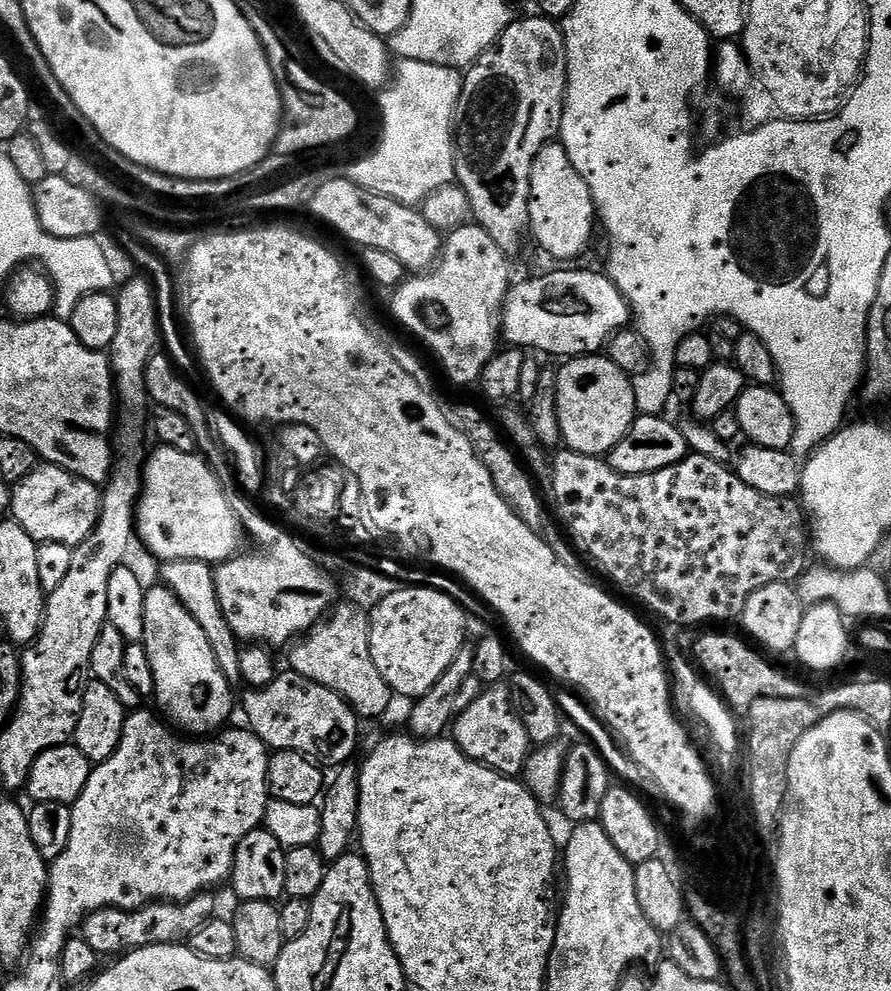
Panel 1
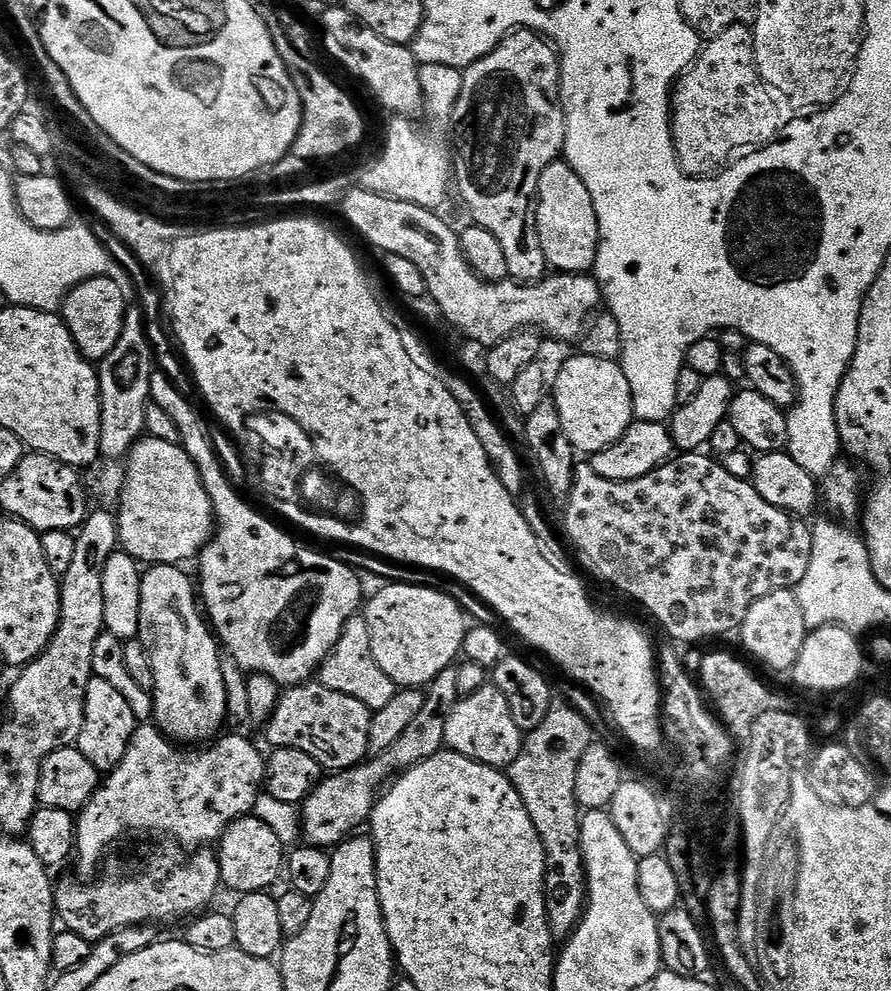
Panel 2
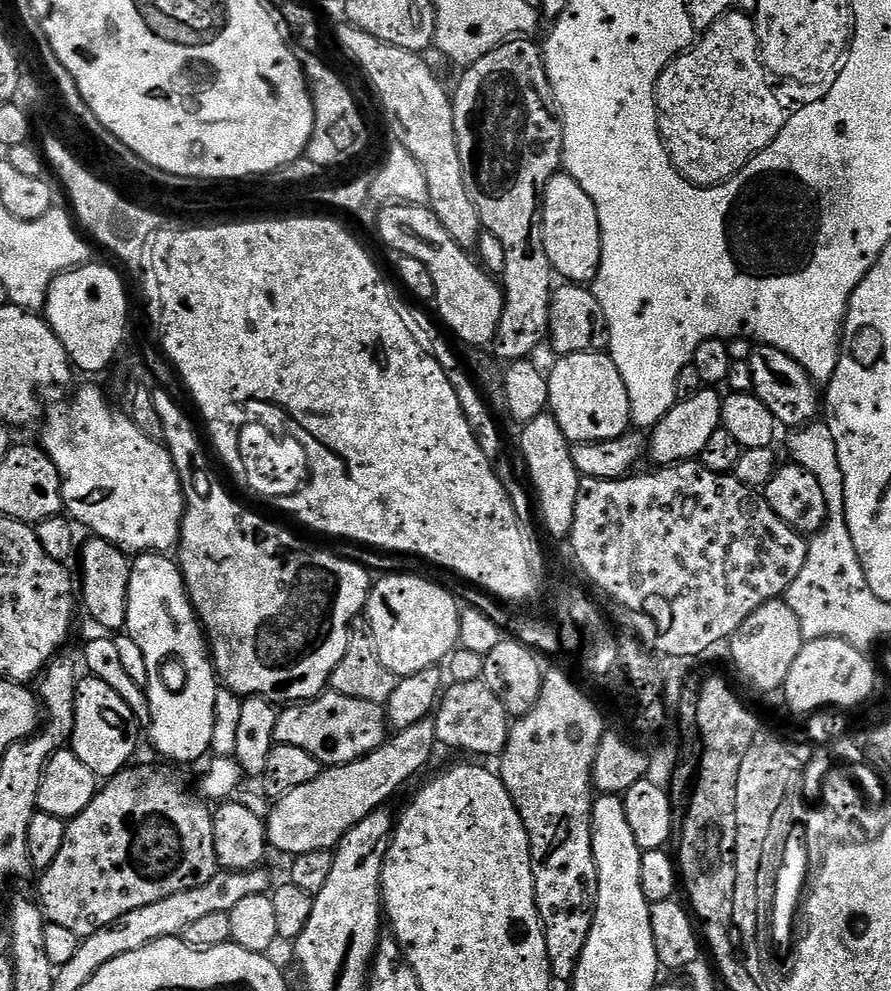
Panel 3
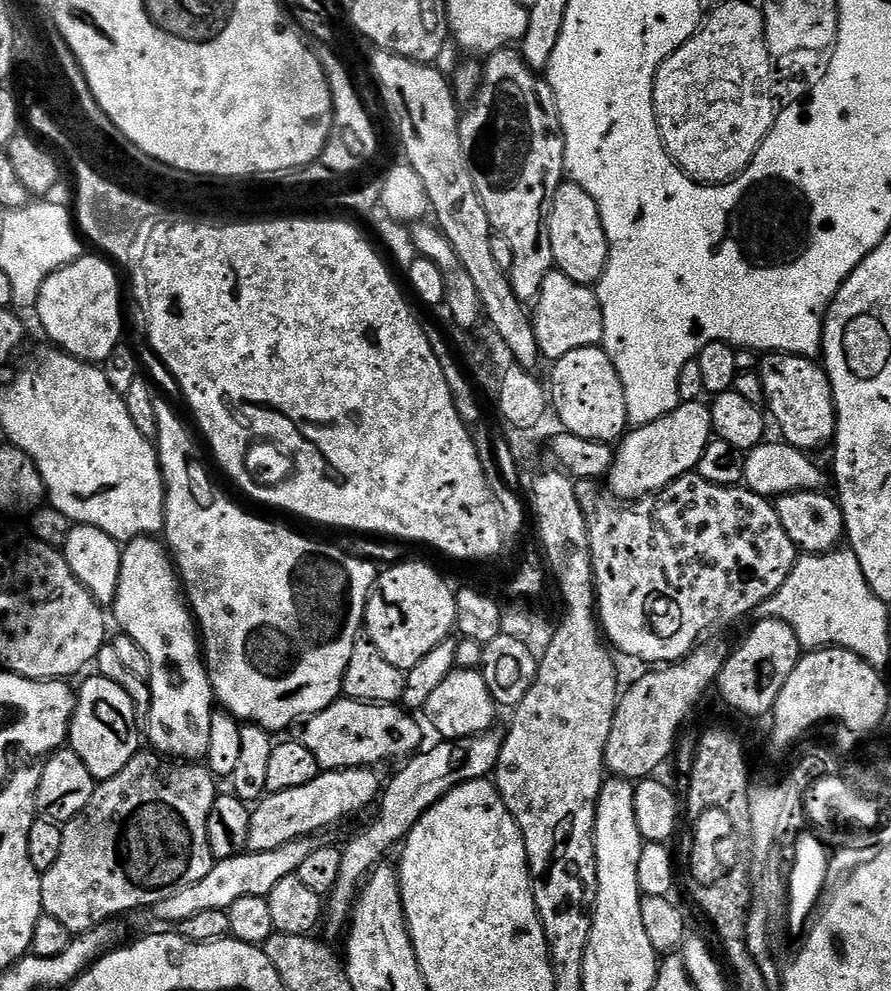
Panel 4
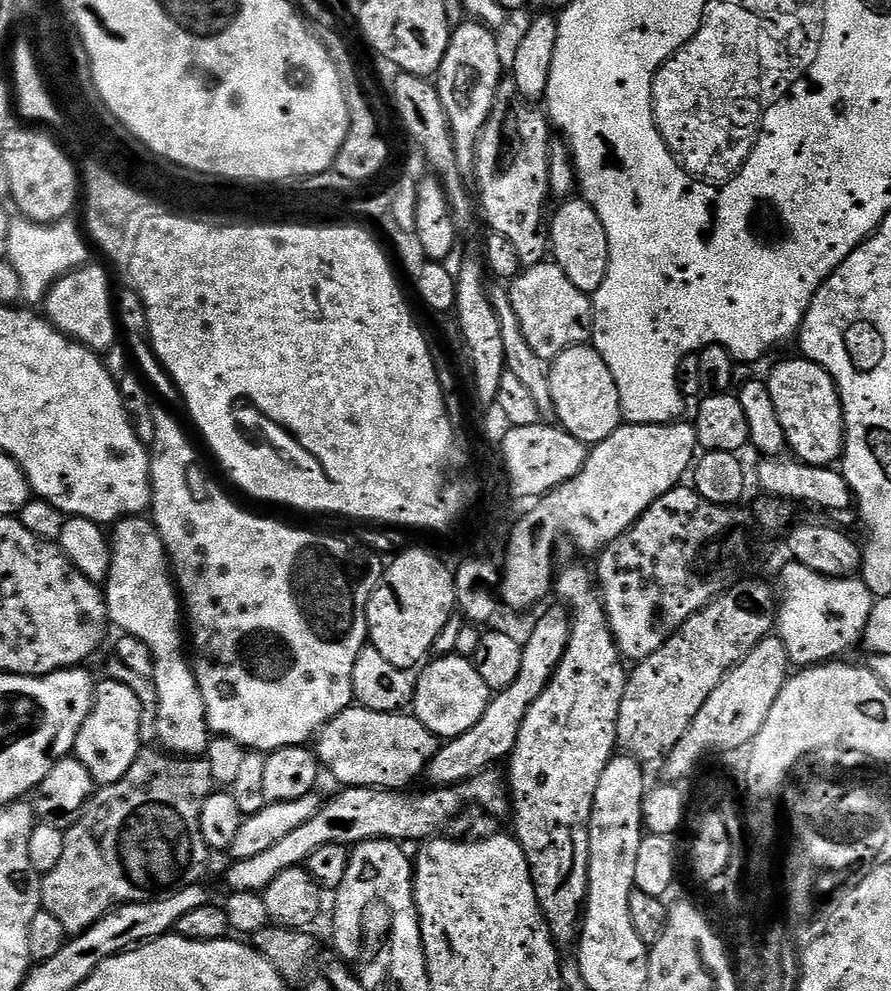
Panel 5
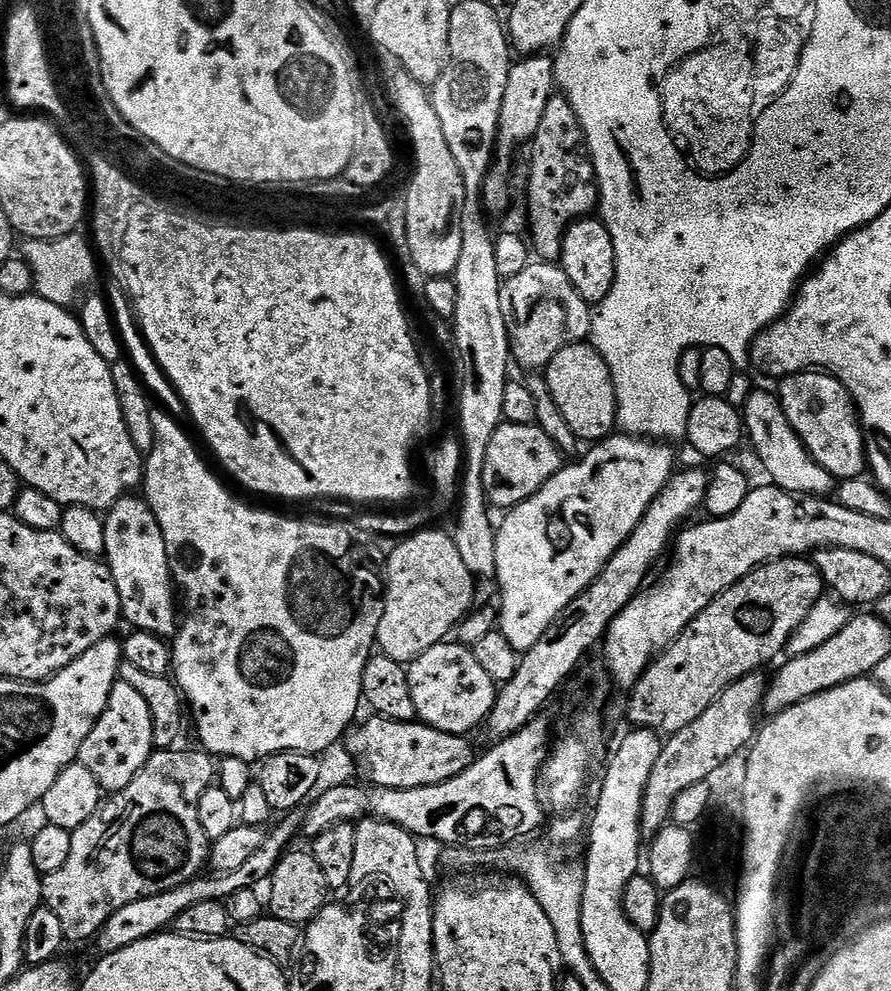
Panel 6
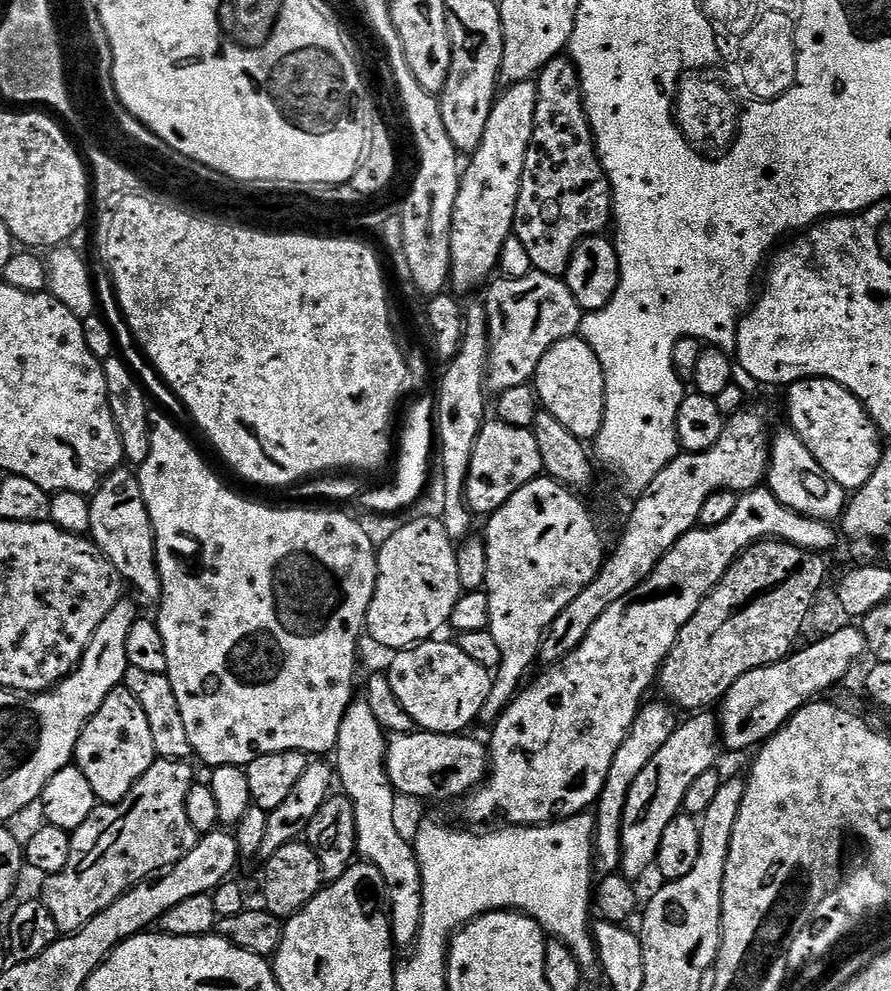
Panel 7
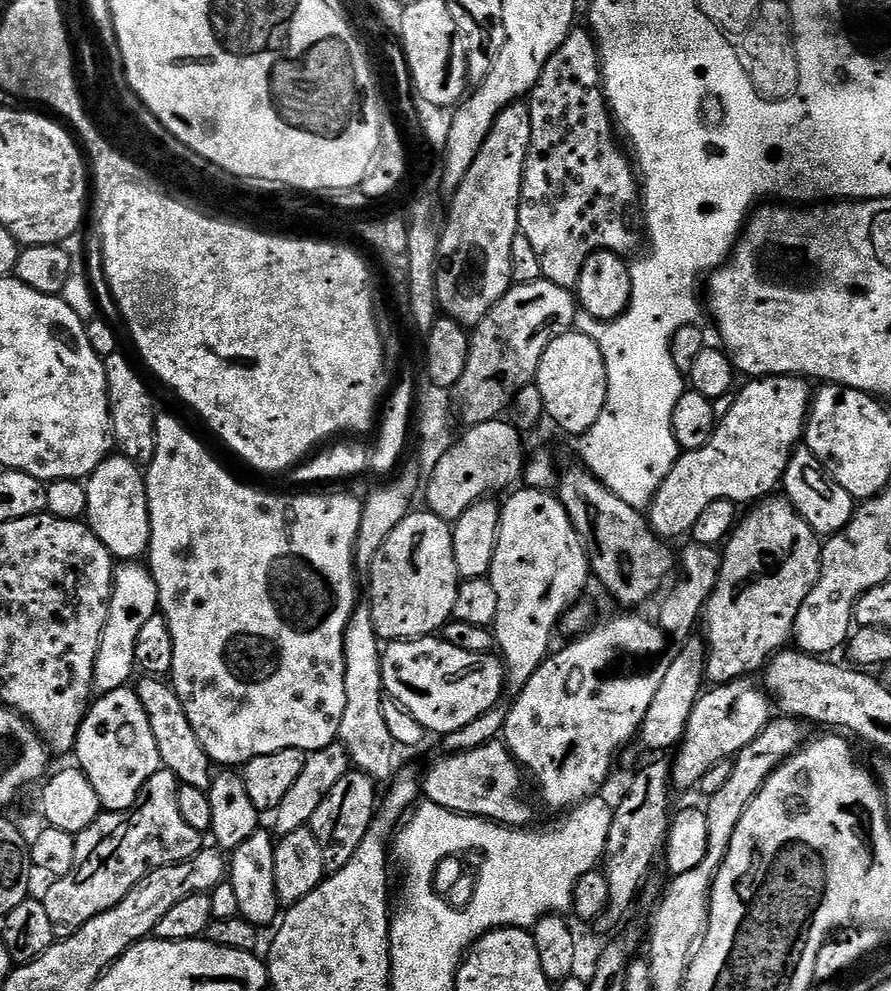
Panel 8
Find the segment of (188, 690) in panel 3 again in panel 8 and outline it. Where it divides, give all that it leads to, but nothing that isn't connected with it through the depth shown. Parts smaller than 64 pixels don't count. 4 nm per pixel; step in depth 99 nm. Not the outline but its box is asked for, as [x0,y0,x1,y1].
[86,454,150,562]

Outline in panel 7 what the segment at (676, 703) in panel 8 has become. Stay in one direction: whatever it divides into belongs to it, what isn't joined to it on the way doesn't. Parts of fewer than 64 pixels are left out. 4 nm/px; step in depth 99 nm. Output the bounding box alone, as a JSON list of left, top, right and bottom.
[594,702,678,874]

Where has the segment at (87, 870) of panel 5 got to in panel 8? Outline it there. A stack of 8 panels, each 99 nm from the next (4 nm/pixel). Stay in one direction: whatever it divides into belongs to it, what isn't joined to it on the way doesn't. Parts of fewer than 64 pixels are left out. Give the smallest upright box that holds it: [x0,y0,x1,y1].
[42,766,202,933]

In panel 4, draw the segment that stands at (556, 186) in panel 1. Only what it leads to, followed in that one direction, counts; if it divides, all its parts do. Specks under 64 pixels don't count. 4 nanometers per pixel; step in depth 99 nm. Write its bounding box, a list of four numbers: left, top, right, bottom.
[546,182,608,286]

